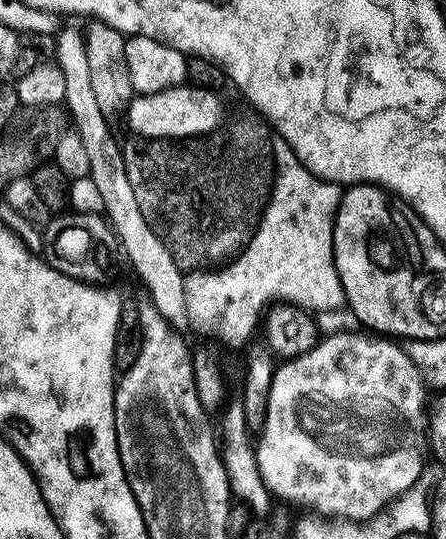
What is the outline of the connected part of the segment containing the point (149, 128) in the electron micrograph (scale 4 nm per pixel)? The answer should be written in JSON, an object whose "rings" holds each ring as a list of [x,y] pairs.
{"rings":[[[182,86],[153,96],[136,97],[126,112],[130,128],[139,136],[157,142],[183,142],[216,135],[225,118],[225,106],[213,92]]]}

